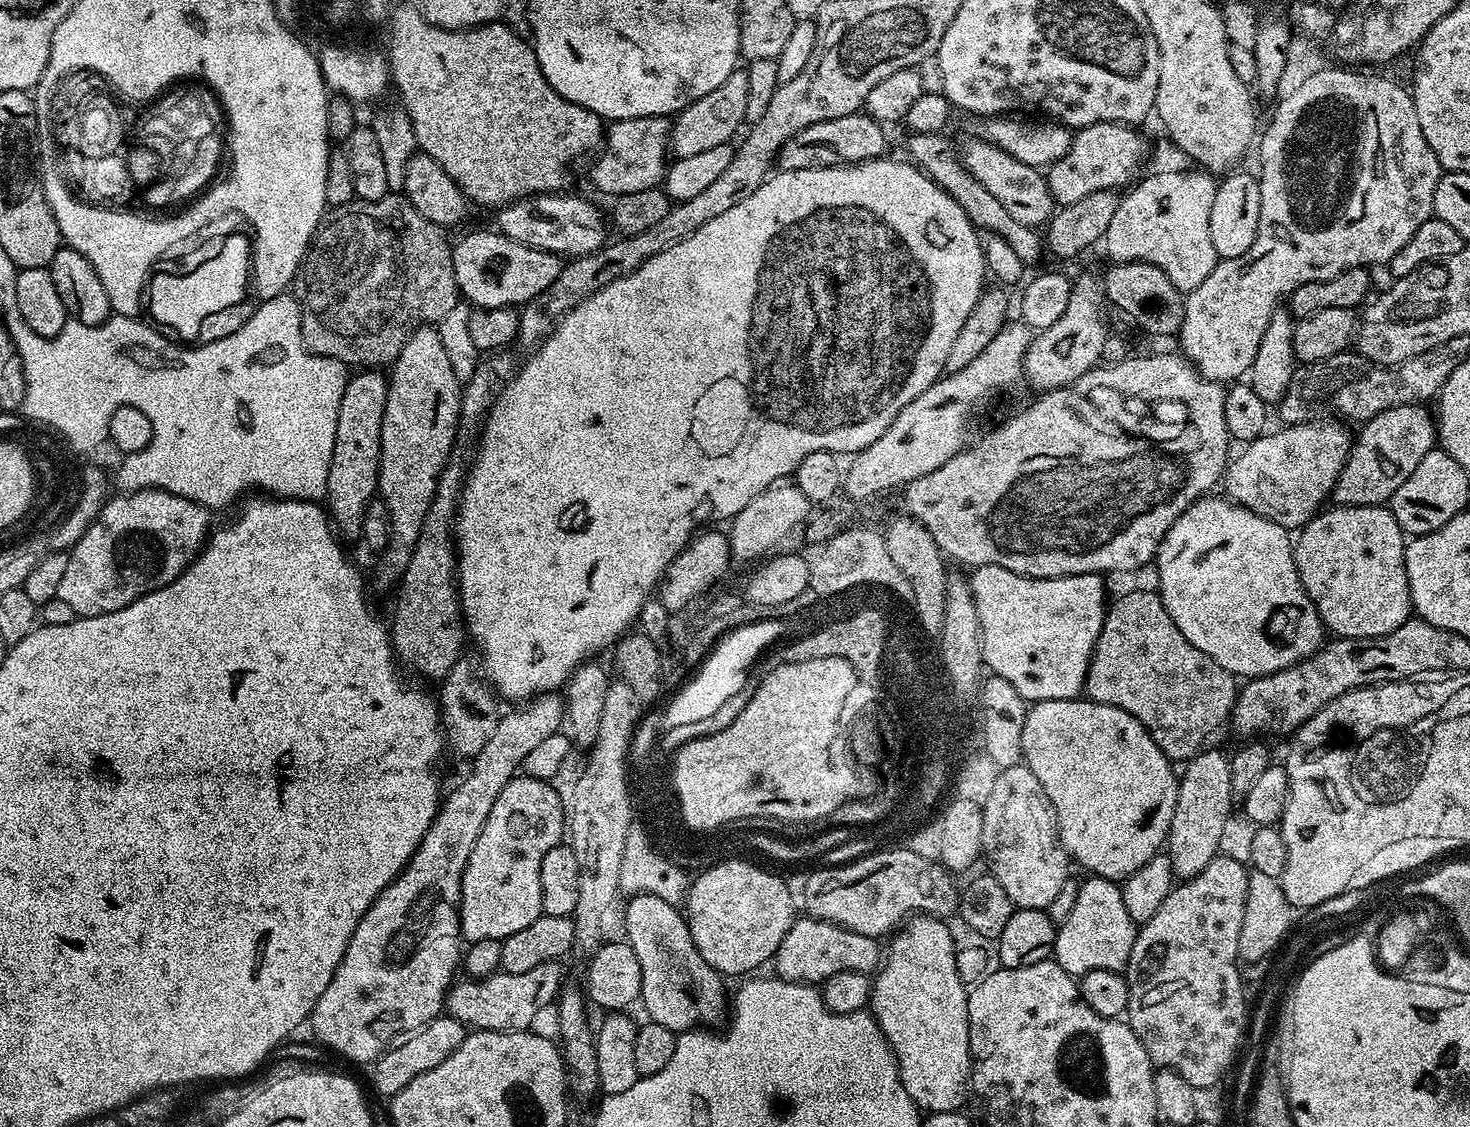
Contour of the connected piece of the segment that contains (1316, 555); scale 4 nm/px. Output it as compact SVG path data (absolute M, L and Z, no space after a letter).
M1332 506L1332 509L1321 510L1299 529L1298 535L1294 540L1294 551L1296 553L1296 569L1300 575L1302 586L1306 590L1306 594L1314 602L1314 606L1318 610L1318 614L1322 618L1325 629L1329 633L1335 634L1340 638L1350 640L1372 640L1375 636L1385 636L1394 630L1398 630L1398 626L1402 626L1413 615L1412 595L1408 589L1408 579L1406 578L1406 562L1404 561L1404 550L1406 547L1406 534L1398 526L1398 522L1394 518L1391 507L1377 506L1354 506L1346 508L1343 506Z

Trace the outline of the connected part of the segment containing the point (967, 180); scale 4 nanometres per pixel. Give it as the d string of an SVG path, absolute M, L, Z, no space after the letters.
M939 132L934 134L911 133L907 137L909 139L907 159L915 164L921 172L925 172L939 188L946 190L946 194L950 194L950 198L954 198L954 202L958 202L958 206L962 206L966 218L970 218L970 222L977 230L984 234L1000 235L1025 266L1038 263L1040 248L1042 252L1041 233L1035 227L1028 227L1017 222L1016 219L1010 218L1009 211L974 178L974 174L970 170L964 168L957 149L952 149L952 144L946 137L947 135Z

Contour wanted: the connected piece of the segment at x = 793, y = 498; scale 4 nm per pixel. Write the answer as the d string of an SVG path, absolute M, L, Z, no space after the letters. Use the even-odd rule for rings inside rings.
M780 482L767 488L746 510L732 517L730 527L727 529L728 545L733 557L739 560L756 560L767 557L775 544L780 544L796 527L803 525L810 515L810 505L806 494L796 488L795 483ZM768 552L768 553L767 553ZM760 556L760 557L759 557Z

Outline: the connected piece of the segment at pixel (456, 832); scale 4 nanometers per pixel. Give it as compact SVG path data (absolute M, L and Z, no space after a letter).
M541 694L532 697L531 700L521 703L513 712L506 711L499 717L494 734L490 740L482 747L480 753L471 761L472 769L468 772L468 777L453 790L447 793L443 799L440 811L437 812L434 822L430 826L430 830L422 838L422 842L418 846L418 850L410 858L410 862L396 875L396 880L390 882L382 890L382 894L378 894L378 898L370 906L370 910L366 910L366 914L362 914L362 918L358 922L358 926L354 930L354 934L350 938L350 946L346 946L346 954L342 954L342 962L338 962L338 970L334 970L334 978L330 982L330 986L326 986L326 990L322 990L322 998L318 998L318 1002L314 1006L310 1017L310 1025L312 1024L312 1032L317 1036L315 1039L319 1041L325 1049L333 1048L340 1056L345 1056L348 1060L353 1060L356 1064L371 1065L375 1062L383 1052L388 1051L393 1044L397 1043L401 1038L418 1031L420 1028L427 1026L432 1019L441 1015L445 1011L446 1001L448 998L448 989L454 983L454 977L457 975L458 969L462 964L462 937L460 934L460 887L462 886L462 874L466 870L467 859L470 858L471 851L474 850L474 844L478 841L478 836L482 833L482 828L486 824L487 815L494 807L494 802L502 793L503 788L508 782L517 775L518 769L523 765L524 759L530 754L530 750L542 748L547 745L548 741L557 735L556 732L566 720L566 704L563 699L559 700L556 694Z

